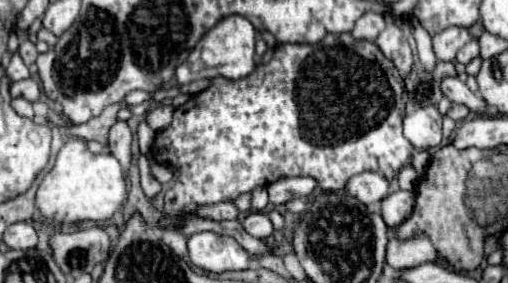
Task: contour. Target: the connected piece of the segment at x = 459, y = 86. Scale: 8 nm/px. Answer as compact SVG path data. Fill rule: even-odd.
M447 75L447 77L443 77L443 79L441 79L441 91L443 91L443 95L449 97L453 103L463 103L463 105L467 105L471 111L475 111L475 113L485 111L485 101L483 101L479 95L471 93L469 87L465 85L465 81L461 81L457 75L453 75L453 77Z

